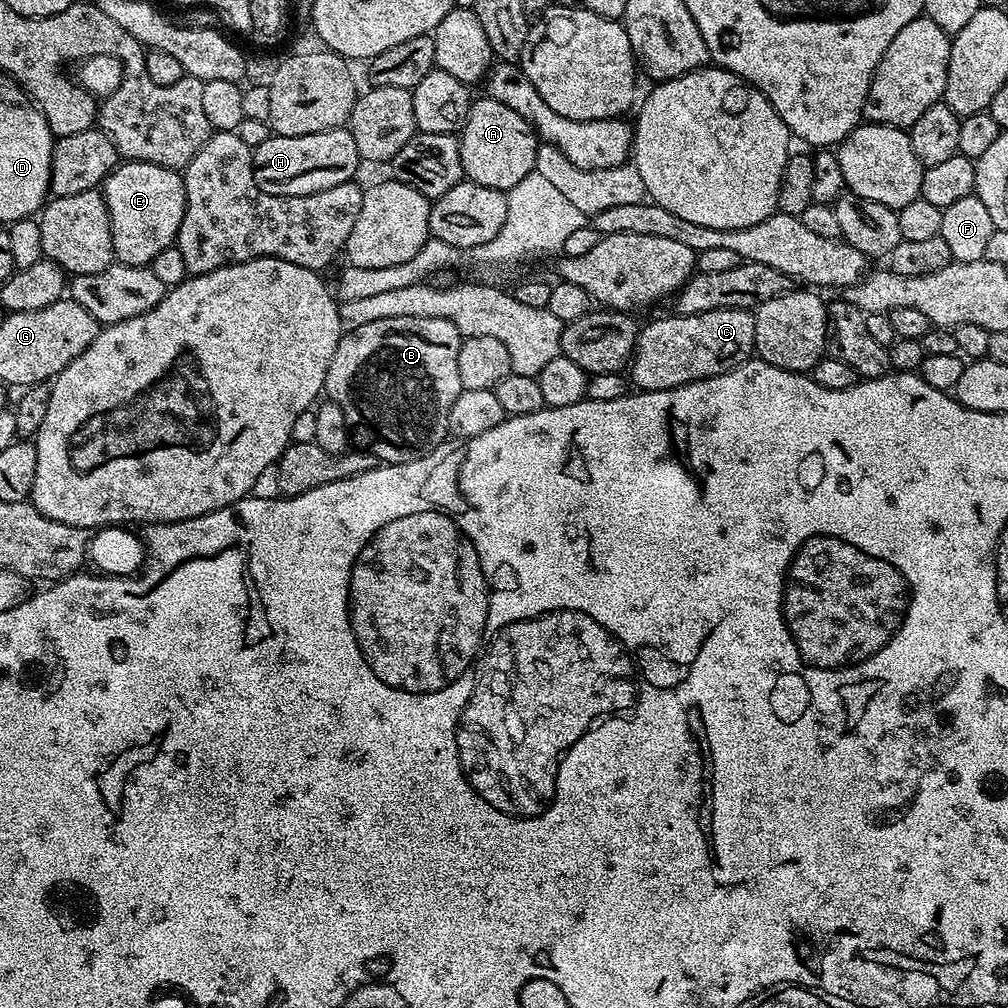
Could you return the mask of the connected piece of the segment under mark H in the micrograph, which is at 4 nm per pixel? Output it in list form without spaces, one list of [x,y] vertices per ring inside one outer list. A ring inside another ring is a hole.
[[[347,127],[326,130],[318,134],[302,134],[301,136],[277,136],[269,134],[262,146],[252,149],[252,169],[254,182],[266,194],[275,196],[305,196],[322,190],[330,190],[330,186],[342,186],[342,182],[353,179],[356,171],[362,167],[358,154],[358,146],[354,146],[354,138]]]

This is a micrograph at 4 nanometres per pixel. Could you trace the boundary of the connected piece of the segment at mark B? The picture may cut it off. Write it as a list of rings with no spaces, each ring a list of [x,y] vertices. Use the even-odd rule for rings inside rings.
[[[381,318],[379,322],[369,322],[367,326],[358,326],[345,331],[338,342],[338,350],[334,350],[330,358],[330,370],[326,370],[324,392],[327,399],[342,406],[342,414],[346,414],[351,443],[357,449],[374,454],[386,464],[414,462],[441,447],[449,439],[450,406],[454,406],[454,398],[458,398],[458,394],[462,391],[462,378],[458,378],[458,350],[461,339],[460,331],[452,322],[446,322],[446,318]]]

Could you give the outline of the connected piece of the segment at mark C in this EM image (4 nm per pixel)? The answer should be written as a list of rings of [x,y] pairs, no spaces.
[[[749,309],[706,310],[706,314],[690,314],[689,316],[669,314],[661,320],[652,320],[645,328],[643,325],[639,329],[636,350],[630,361],[630,380],[642,392],[657,392],[696,384],[699,380],[709,380],[718,374],[726,374],[734,370],[739,364],[753,359],[755,351],[754,315]]]

